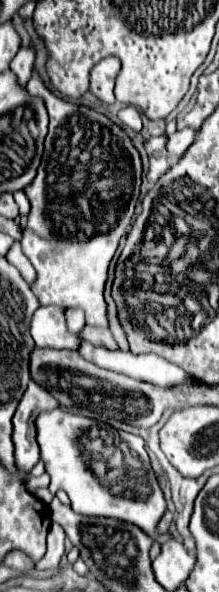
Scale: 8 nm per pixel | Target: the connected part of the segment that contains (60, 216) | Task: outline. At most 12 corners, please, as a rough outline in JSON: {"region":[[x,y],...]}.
{"region":[[59,99],[23,189],[41,305],[107,327],[109,261],[133,221],[139,153]]}

